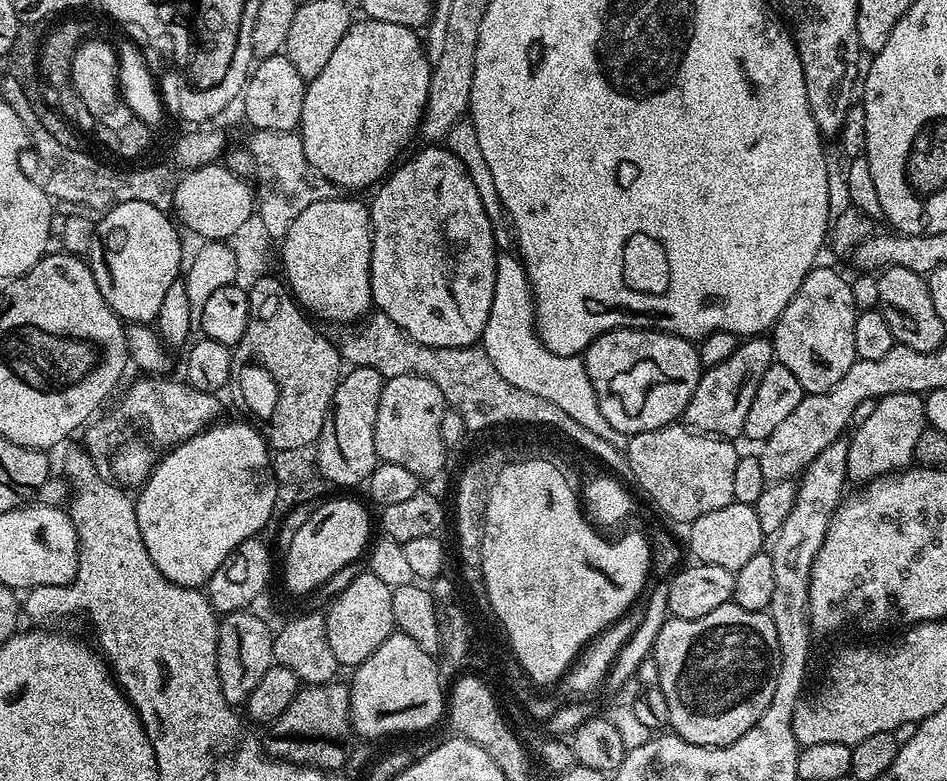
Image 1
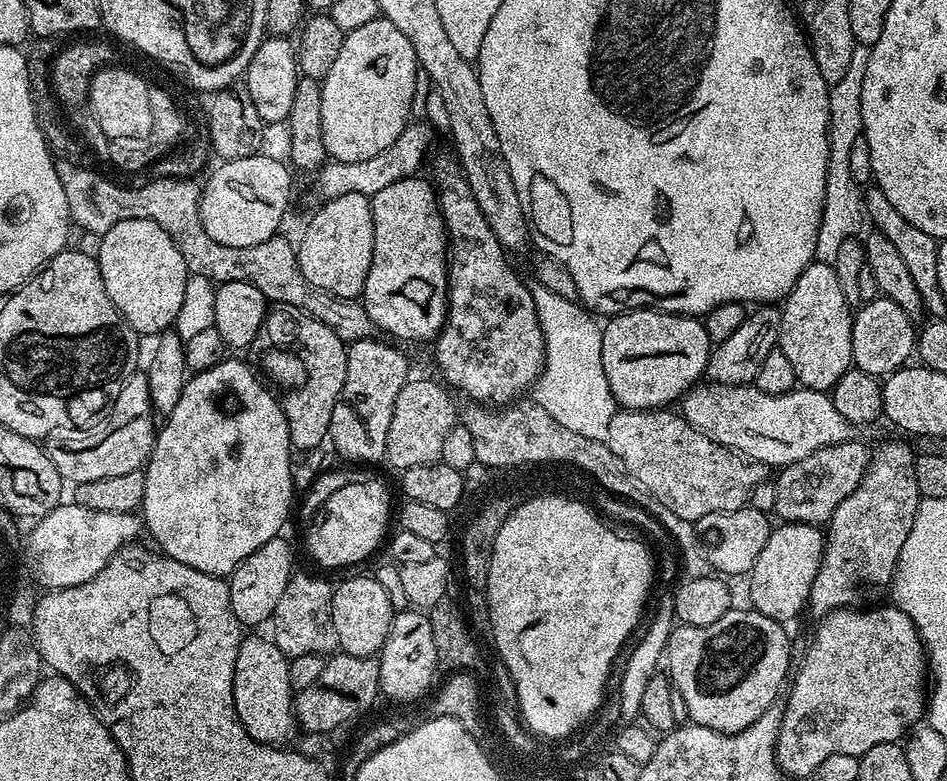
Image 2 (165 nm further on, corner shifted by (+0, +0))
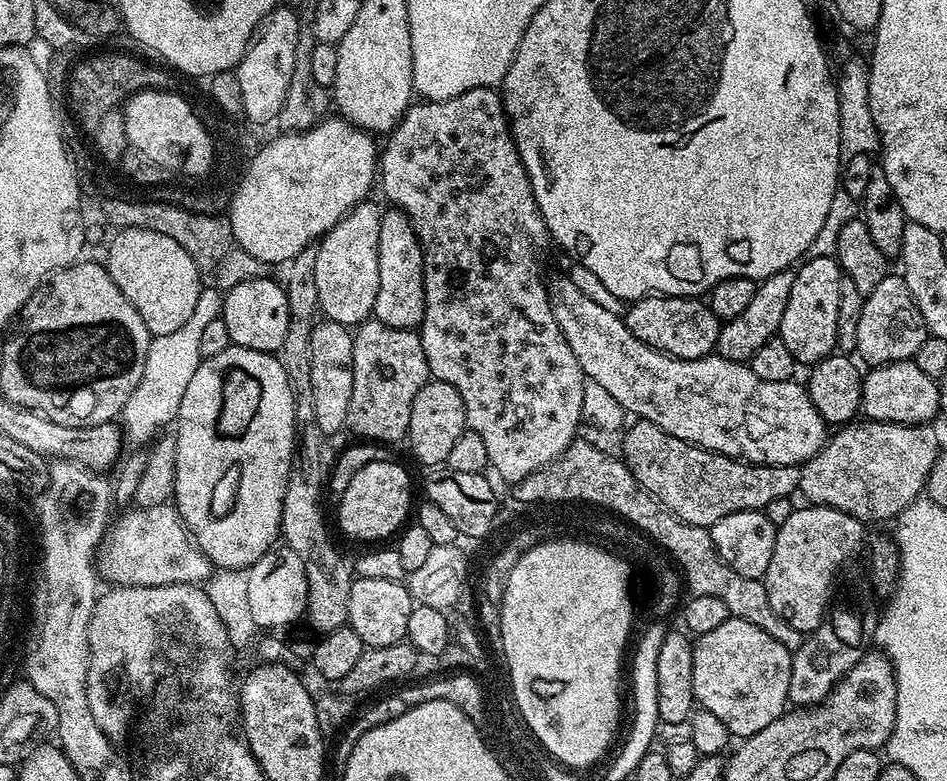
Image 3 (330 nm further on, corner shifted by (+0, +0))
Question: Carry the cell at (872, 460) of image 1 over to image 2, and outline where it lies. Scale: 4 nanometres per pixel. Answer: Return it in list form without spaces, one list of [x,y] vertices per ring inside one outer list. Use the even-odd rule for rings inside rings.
[[[907,439],[888,440],[871,453],[868,469],[853,494],[838,504],[825,527],[825,546],[818,566],[818,573],[811,583],[808,610],[819,618],[834,609],[849,607],[855,600],[856,584],[887,587],[895,575],[896,562],[914,524],[914,514],[922,499],[916,481],[916,458],[913,445]]]

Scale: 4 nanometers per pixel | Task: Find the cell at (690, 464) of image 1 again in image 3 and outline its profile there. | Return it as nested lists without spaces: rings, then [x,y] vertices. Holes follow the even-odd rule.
[[[633,419],[623,429],[624,441],[620,448],[624,465],[634,474],[636,481],[645,488],[651,496],[658,498],[662,506],[666,506],[678,519],[687,524],[711,529],[718,518],[726,518],[726,514],[739,512],[758,512],[774,502],[774,498],[792,496],[800,487],[800,468],[794,464],[749,464],[743,460],[735,460],[733,456],[724,456],[721,452],[711,452],[699,448],[696,444],[686,442],[682,438],[674,438],[666,434],[654,422]]]

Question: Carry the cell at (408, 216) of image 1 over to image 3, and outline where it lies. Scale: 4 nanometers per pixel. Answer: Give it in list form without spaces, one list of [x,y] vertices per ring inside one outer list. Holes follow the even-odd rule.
[[[395,206],[389,207],[381,215],[378,226],[378,298],[374,302],[374,316],[386,326],[409,330],[419,329],[424,317],[424,259],[422,258],[422,250],[412,229],[412,224],[408,221],[408,216]]]

